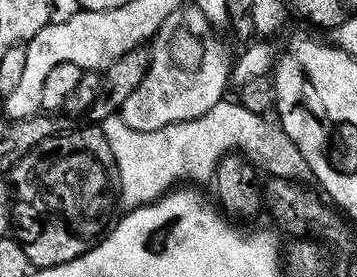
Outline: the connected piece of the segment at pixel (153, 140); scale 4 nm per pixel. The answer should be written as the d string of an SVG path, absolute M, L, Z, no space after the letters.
M221 100L210 108L210 112L202 112L202 116L194 120L166 124L166 128L158 128L154 132L130 128L119 113L99 123L100 131L106 136L106 144L110 144L110 152L114 152L120 177L119 201L123 205L125 202L125 207L135 208L164 197L184 183L211 183L219 162L229 152L239 152L261 167L268 166L267 173L274 177L288 178L301 184L315 183L316 177L314 172L310 172L310 164L306 164L306 156L298 152L290 136L286 136L279 125L272 123L271 126L265 115L242 108L238 100L228 101Z

